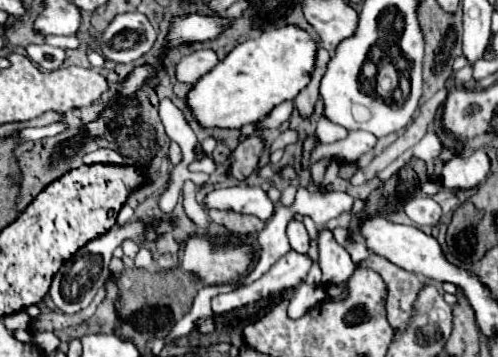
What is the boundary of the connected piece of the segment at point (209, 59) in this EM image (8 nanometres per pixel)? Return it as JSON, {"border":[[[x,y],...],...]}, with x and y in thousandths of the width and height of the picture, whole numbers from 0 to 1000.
{"border":[[[396,137],[380,154],[371,154],[351,182],[351,216],[363,232],[392,238],[412,204],[420,204],[436,182],[436,154],[428,137]]]}

